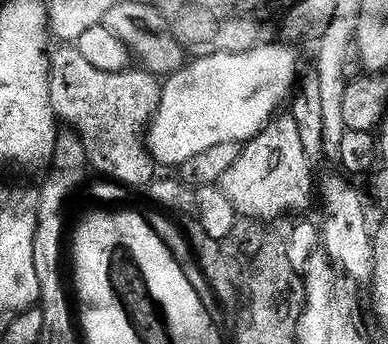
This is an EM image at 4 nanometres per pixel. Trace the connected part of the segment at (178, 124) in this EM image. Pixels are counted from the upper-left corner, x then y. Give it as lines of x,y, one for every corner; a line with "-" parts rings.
260,42
254,48
240,52
218,52
188,59
182,68
162,81
157,110
152,114
145,133
145,147
153,160
160,165
178,166
216,142
246,142
271,123
277,112
275,107
283,99
284,103
296,87
295,52
287,42
267,43

